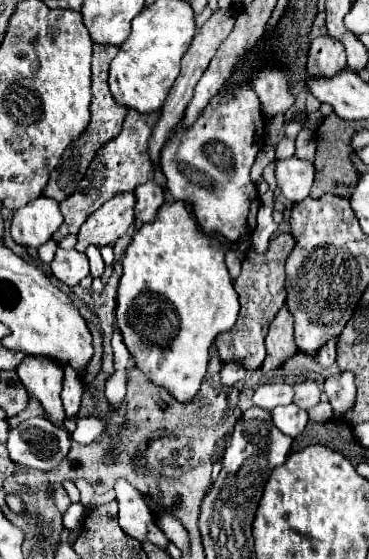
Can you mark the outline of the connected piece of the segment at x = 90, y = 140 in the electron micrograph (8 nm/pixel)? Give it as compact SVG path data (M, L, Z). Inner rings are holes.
M93 45L93 103L91 103L91 123L85 131L85 135L81 139L77 139L77 143L73 143L71 147L67 147L67 151L63 153L61 157L61 163L57 165L57 169L51 173L51 179L43 191L45 197L51 197L55 201L63 201L67 199L69 195L75 193L75 189L79 187L79 181L83 179L91 159L95 157L95 153L105 145L109 143L111 139L115 139L119 133L121 133L121 125L123 125L123 119L127 115L127 109L117 105L115 99L111 97L111 91L107 87L107 77L109 77L109 65L113 61L113 57L119 53L119 47L115 45Z

